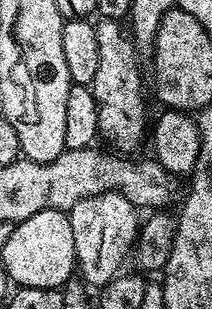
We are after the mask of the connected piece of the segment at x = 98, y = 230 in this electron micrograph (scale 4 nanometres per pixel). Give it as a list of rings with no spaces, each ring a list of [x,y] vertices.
[[[104,191],[76,201],[68,212],[72,225],[74,257],[81,278],[91,288],[101,289],[123,270],[122,262],[131,254],[140,230],[140,215],[118,191]]]

